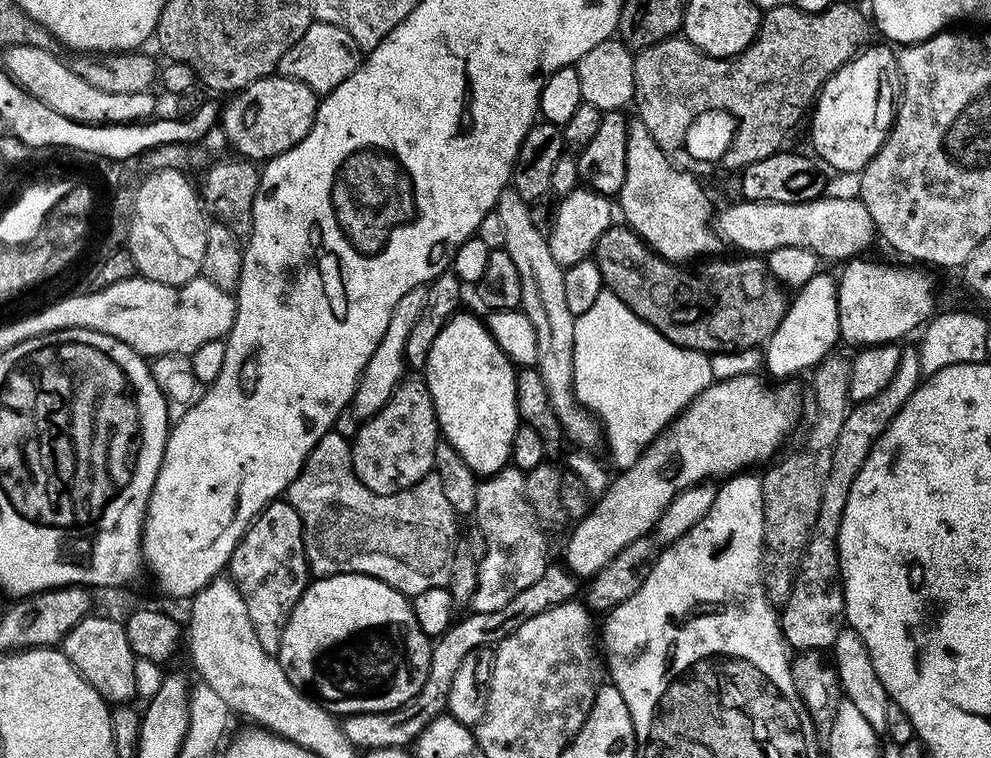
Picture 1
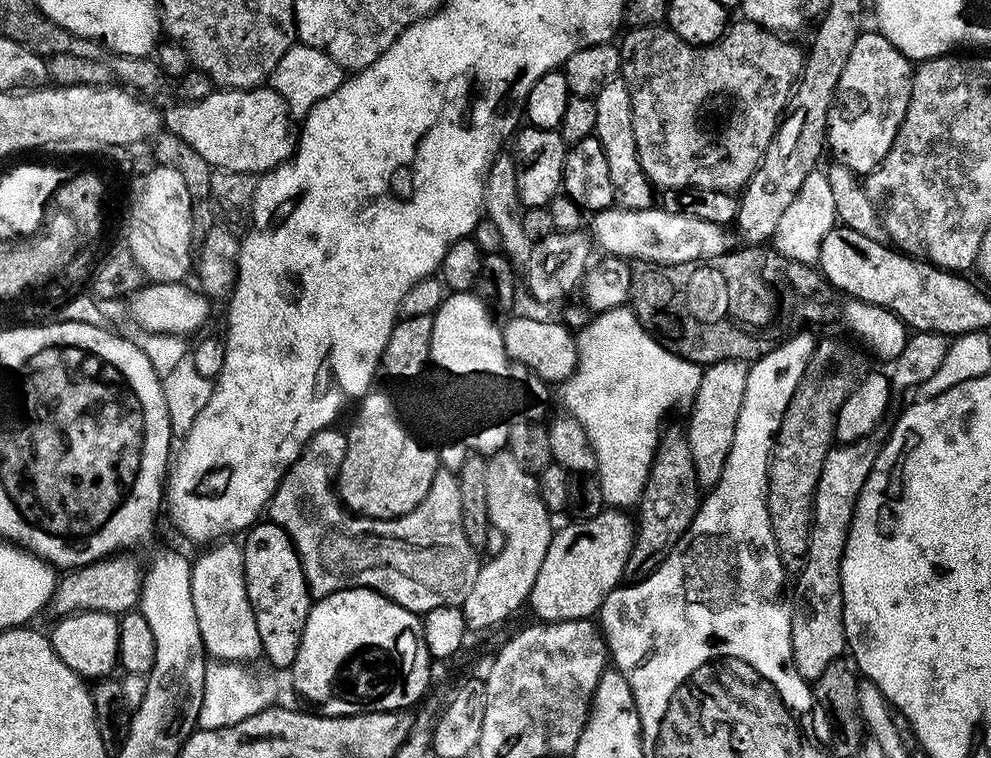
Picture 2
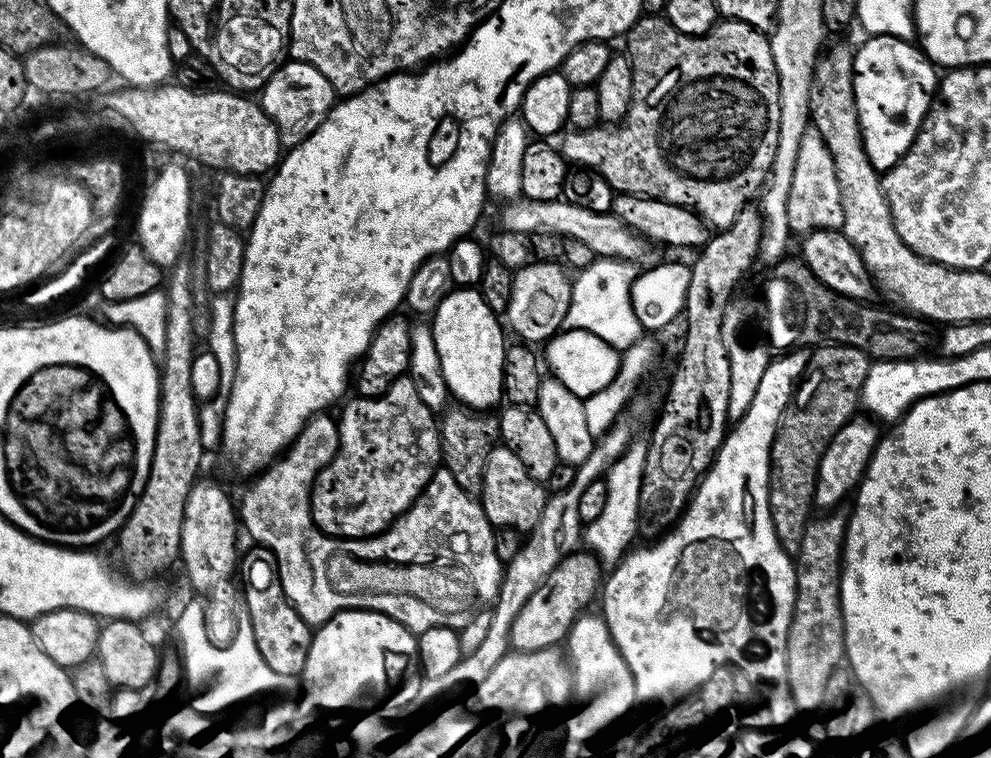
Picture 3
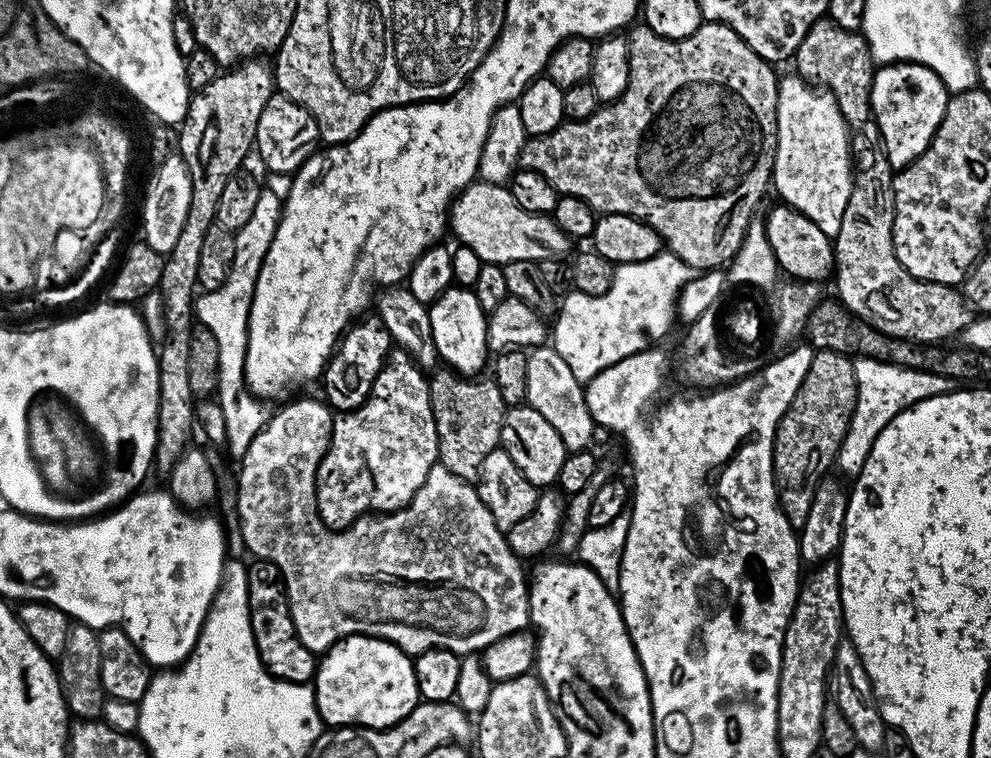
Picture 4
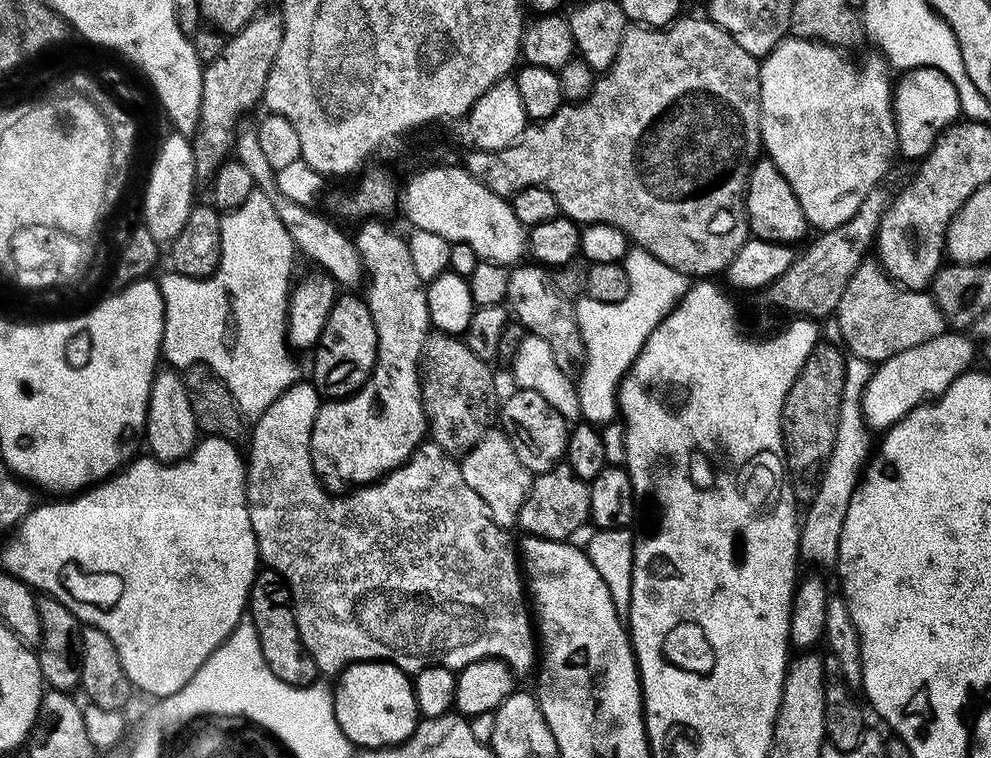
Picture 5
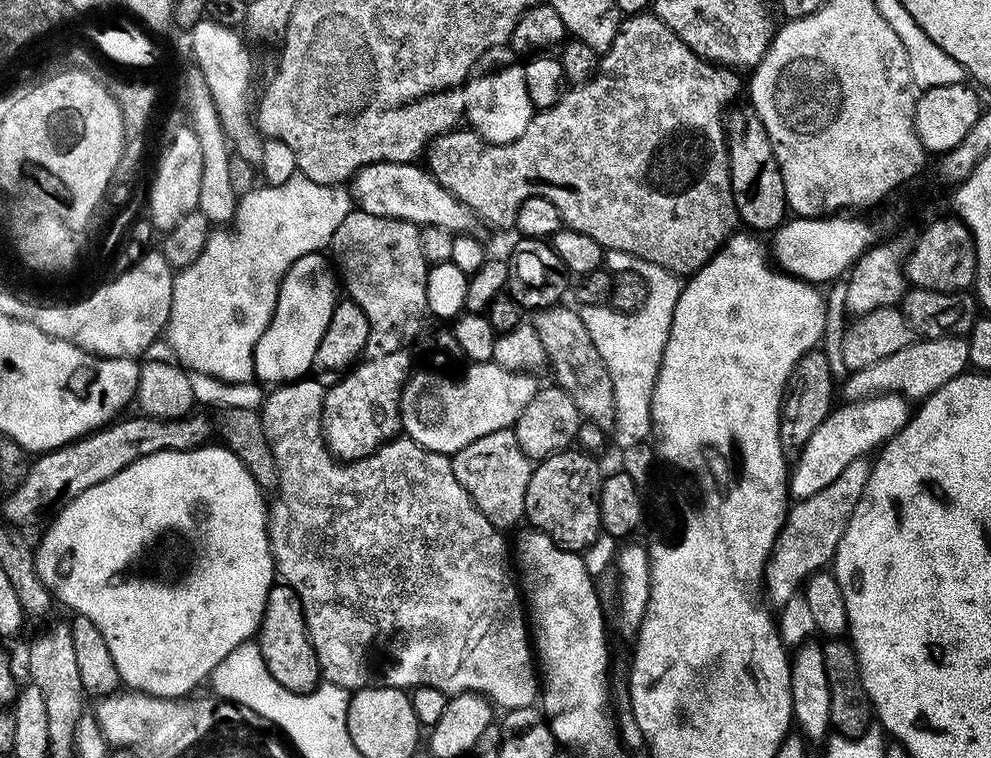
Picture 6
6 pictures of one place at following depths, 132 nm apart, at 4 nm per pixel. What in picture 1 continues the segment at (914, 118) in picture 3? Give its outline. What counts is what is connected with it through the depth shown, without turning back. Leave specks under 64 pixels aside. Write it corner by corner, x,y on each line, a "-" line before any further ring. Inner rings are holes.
873,43
864,51
859,52
852,60
844,63
820,88
810,112
812,148
830,167
837,168
840,172
853,172
853,174
863,172
870,162
870,158
874,158
874,154
882,146
889,128
892,127
894,101
897,99
898,89
901,85
900,73
896,67
897,53
887,43
879,43

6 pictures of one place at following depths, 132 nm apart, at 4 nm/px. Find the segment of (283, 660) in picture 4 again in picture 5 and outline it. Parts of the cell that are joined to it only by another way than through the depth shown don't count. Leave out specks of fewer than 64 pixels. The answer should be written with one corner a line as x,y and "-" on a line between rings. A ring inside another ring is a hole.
267,566
257,571
256,580
252,583
248,595
247,611
250,613
251,624
257,630
262,658
277,678
295,688
307,688
308,685
317,683
316,663
298,634
296,610
292,606
292,591
285,584
282,574

